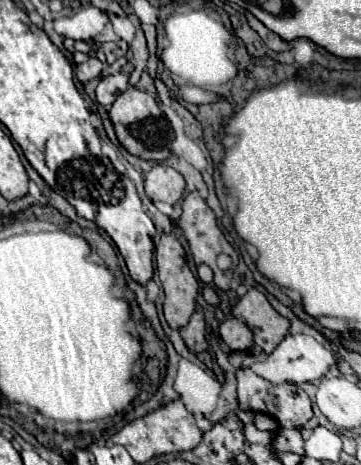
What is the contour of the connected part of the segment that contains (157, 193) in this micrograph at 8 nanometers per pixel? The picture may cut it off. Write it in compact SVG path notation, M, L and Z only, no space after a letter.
M155 164L145 174L145 192L153 202L161 200L167 204L175 204L185 192L185 180L171 166Z

